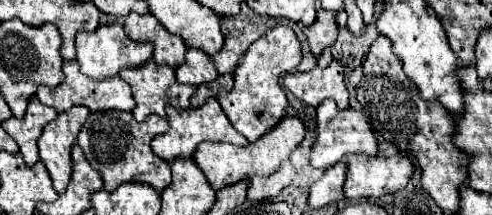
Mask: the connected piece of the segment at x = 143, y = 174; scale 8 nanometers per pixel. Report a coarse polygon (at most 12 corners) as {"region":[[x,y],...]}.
{"region":[[92,113],[78,135],[106,191],[146,183],[160,193],[170,163],[150,141],[168,121]]}

